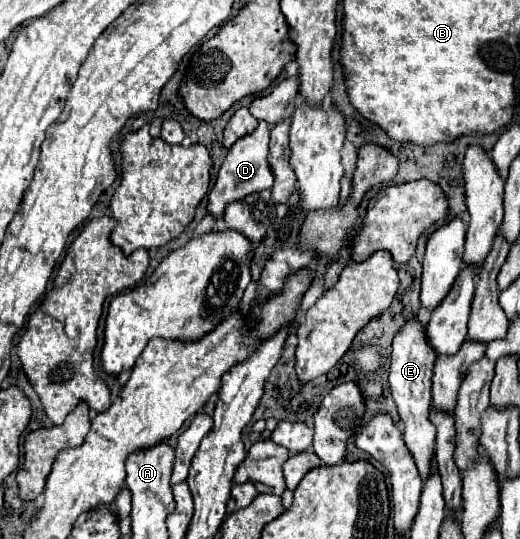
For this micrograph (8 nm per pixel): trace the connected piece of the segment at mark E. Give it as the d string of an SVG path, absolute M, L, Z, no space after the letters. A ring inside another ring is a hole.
M418 317L408 319L392 343L390 391L392 391L394 403L396 403L398 413L400 413L400 421L404 423L406 447L410 449L422 479L426 479L430 475L430 457L434 453L434 439L436 439L436 429L434 429L432 421L428 419L428 411L432 405L430 389L432 389L434 359L436 359L436 353L434 353L434 349L430 349L428 341L426 341L424 325L420 325Z

